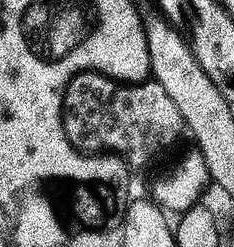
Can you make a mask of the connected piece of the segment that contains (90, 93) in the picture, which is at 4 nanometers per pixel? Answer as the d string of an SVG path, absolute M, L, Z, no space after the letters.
M80 72L65 88L61 106L61 121L67 138L74 148L86 154L108 154L124 160L130 169L149 168L160 156L165 156L186 135L185 119L171 94L155 82L122 84L98 72Z

